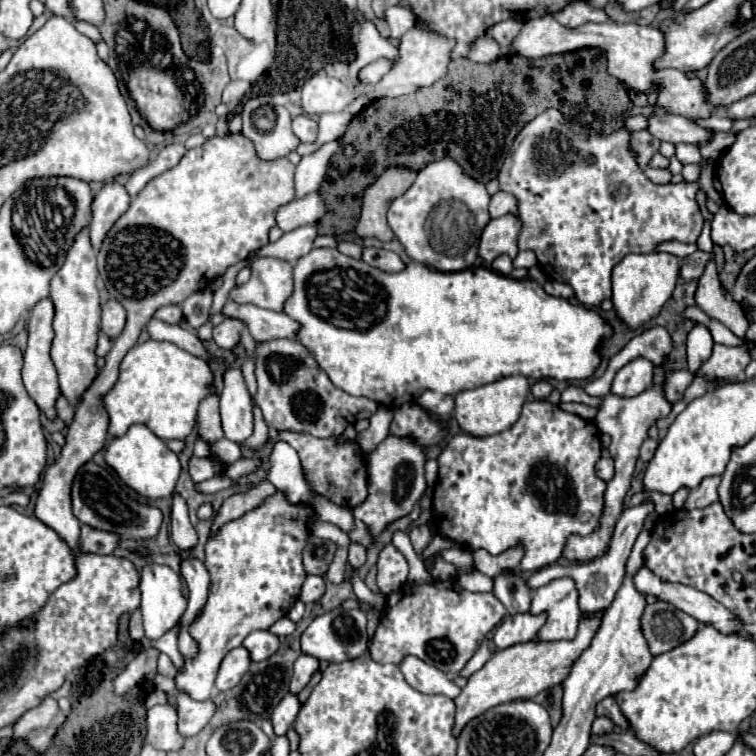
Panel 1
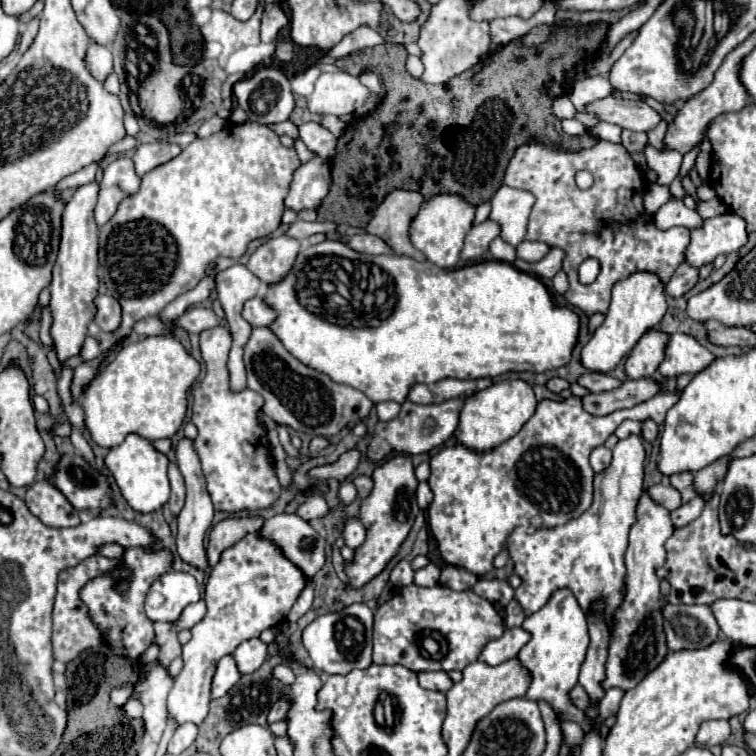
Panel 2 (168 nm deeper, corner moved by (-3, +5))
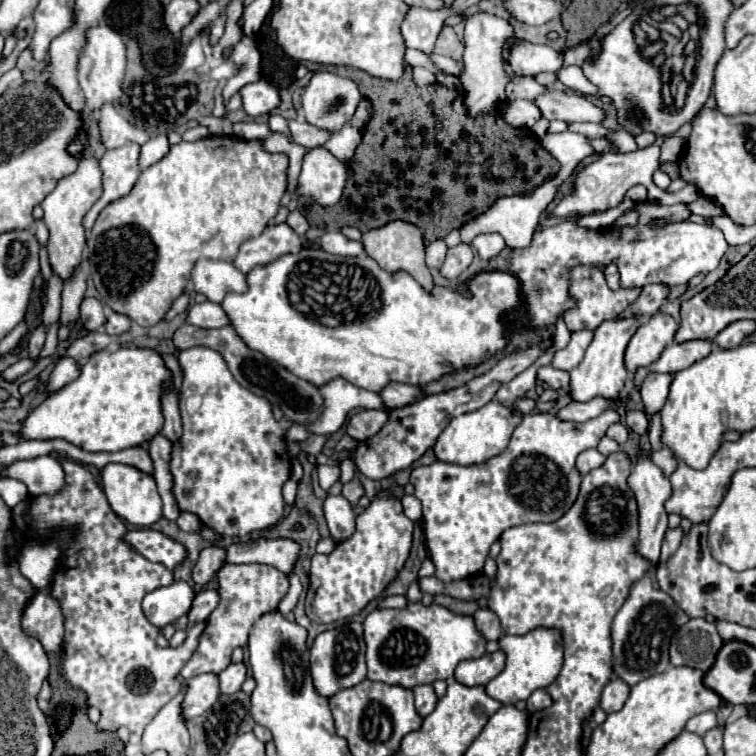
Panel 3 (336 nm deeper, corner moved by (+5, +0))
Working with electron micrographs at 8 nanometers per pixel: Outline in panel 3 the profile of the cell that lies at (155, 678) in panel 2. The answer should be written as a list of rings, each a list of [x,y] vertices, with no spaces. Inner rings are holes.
[[[50,452],[50,456],[56,458],[64,468],[64,488],[56,494],[30,496],[28,512],[32,522],[28,524],[28,532],[40,544],[56,542],[60,546],[58,568],[50,580],[50,588],[52,598],[60,602],[60,610],[66,616],[62,644],[62,678],[74,688],[84,690],[86,704],[100,710],[100,720],[96,724],[98,730],[116,732],[120,726],[126,726],[130,730],[130,742],[140,744],[144,726],[158,714],[164,704],[168,704],[180,692],[182,682],[178,682],[176,678],[184,664],[196,652],[198,640],[208,626],[208,620],[194,624],[188,630],[188,638],[182,646],[158,648],[158,628],[146,620],[142,612],[142,598],[160,586],[170,586],[174,582],[172,572],[166,566],[148,562],[124,540],[124,536],[128,534],[124,522],[116,518],[116,514],[112,514],[102,488],[96,484],[94,476],[86,466],[62,456],[60,452]]]

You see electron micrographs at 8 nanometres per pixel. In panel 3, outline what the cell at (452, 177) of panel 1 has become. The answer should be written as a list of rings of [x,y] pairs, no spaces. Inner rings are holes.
[[[432,242],[432,246],[426,246],[426,266],[428,268],[440,268],[446,258],[446,242]]]

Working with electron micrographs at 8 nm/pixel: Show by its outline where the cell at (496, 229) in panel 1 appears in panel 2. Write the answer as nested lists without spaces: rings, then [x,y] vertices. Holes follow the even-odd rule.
[[[486,219],[484,223],[472,227],[466,241],[464,241],[462,259],[464,261],[480,261],[484,257],[484,253],[488,251],[490,243],[498,235],[500,235],[500,225],[496,225],[496,221],[490,221],[490,219]]]

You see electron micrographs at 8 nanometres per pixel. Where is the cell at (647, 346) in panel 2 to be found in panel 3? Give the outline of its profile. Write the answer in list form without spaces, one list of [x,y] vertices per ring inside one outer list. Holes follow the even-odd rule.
[[[658,312],[650,320],[646,320],[646,324],[640,324],[626,350],[626,368],[634,372],[636,368],[654,362],[674,340],[676,330],[676,320],[664,312]]]

